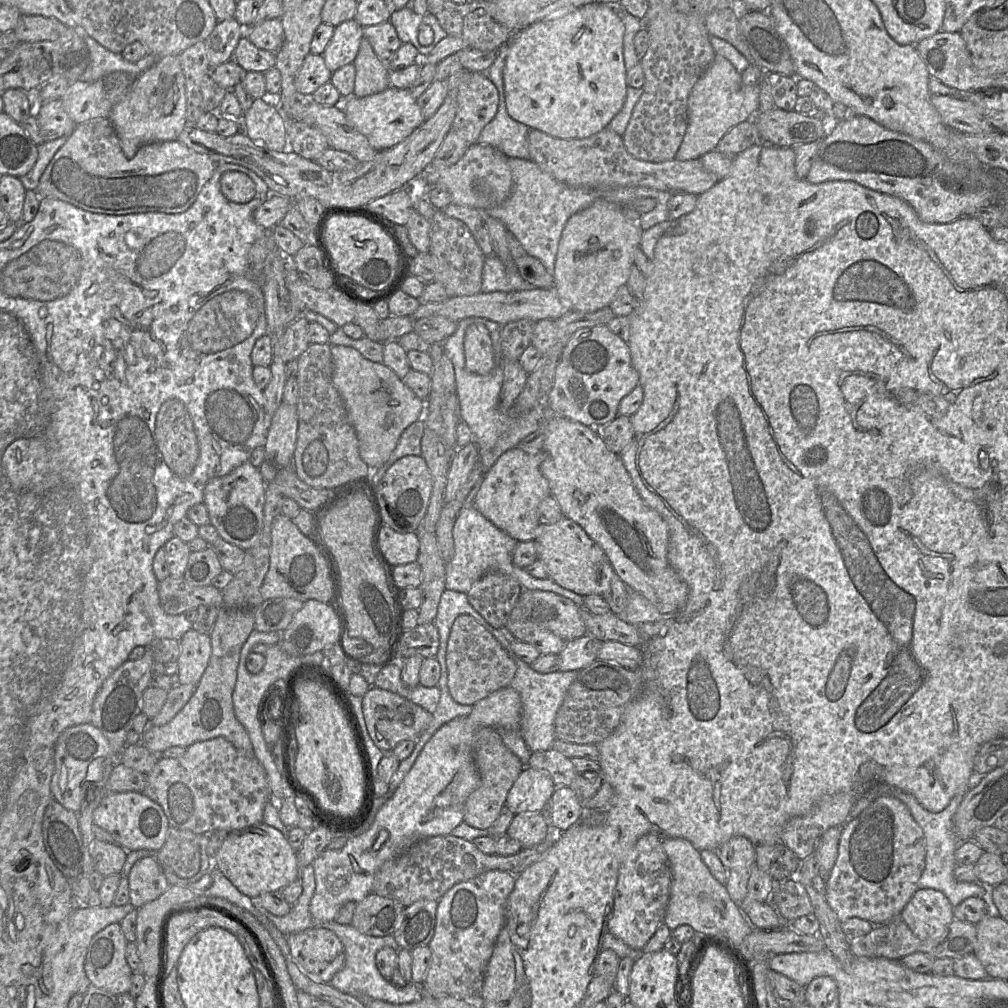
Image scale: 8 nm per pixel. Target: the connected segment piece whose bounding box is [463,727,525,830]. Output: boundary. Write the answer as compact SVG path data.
M481 727L474 734L473 758L480 775L480 784L465 802L463 821L471 827L489 830L505 805L509 790L525 766L504 744L499 731L493 727Z

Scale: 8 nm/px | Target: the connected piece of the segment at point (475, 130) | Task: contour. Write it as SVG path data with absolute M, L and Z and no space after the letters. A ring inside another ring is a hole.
M462 69L445 81L448 82L448 90L456 87L458 91L458 109L452 130L465 139L468 145L473 145L477 143L483 128L497 114L498 90L487 72Z

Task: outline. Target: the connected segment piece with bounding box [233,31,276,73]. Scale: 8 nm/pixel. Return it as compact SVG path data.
M245 34L240 38L233 59L244 70L266 72L268 69L275 66L276 53L257 48Z

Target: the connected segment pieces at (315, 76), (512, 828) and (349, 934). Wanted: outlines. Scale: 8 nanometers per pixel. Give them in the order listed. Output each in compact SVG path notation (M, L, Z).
M309 53L296 75L295 88L301 97L310 97L316 89L330 82L331 77L332 72L322 55Z
M521 813L513 817L506 834L518 841L522 848L530 848L551 837L552 831L541 813Z
M335 921L325 923L343 944L345 951L345 965L334 975L330 985L340 992L350 994L361 999L381 1000L391 1004L407 1004L416 1001L421 994L421 985L407 983L403 987L394 986L390 980L381 975L377 966L375 956L383 947L390 947L398 951L398 945L393 935L375 937L361 933L351 925L342 925Z

